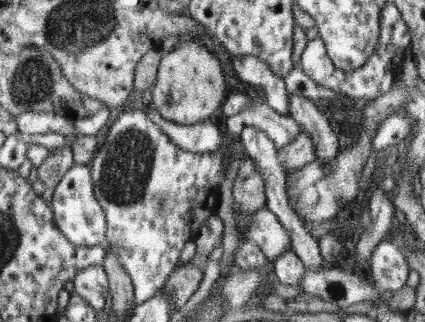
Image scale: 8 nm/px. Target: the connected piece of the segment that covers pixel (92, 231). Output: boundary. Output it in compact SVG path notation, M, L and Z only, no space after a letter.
M74 163L63 180L52 190L51 206L55 212L55 222L63 234L80 247L104 244L107 236L107 216L92 190L92 178L88 164Z

